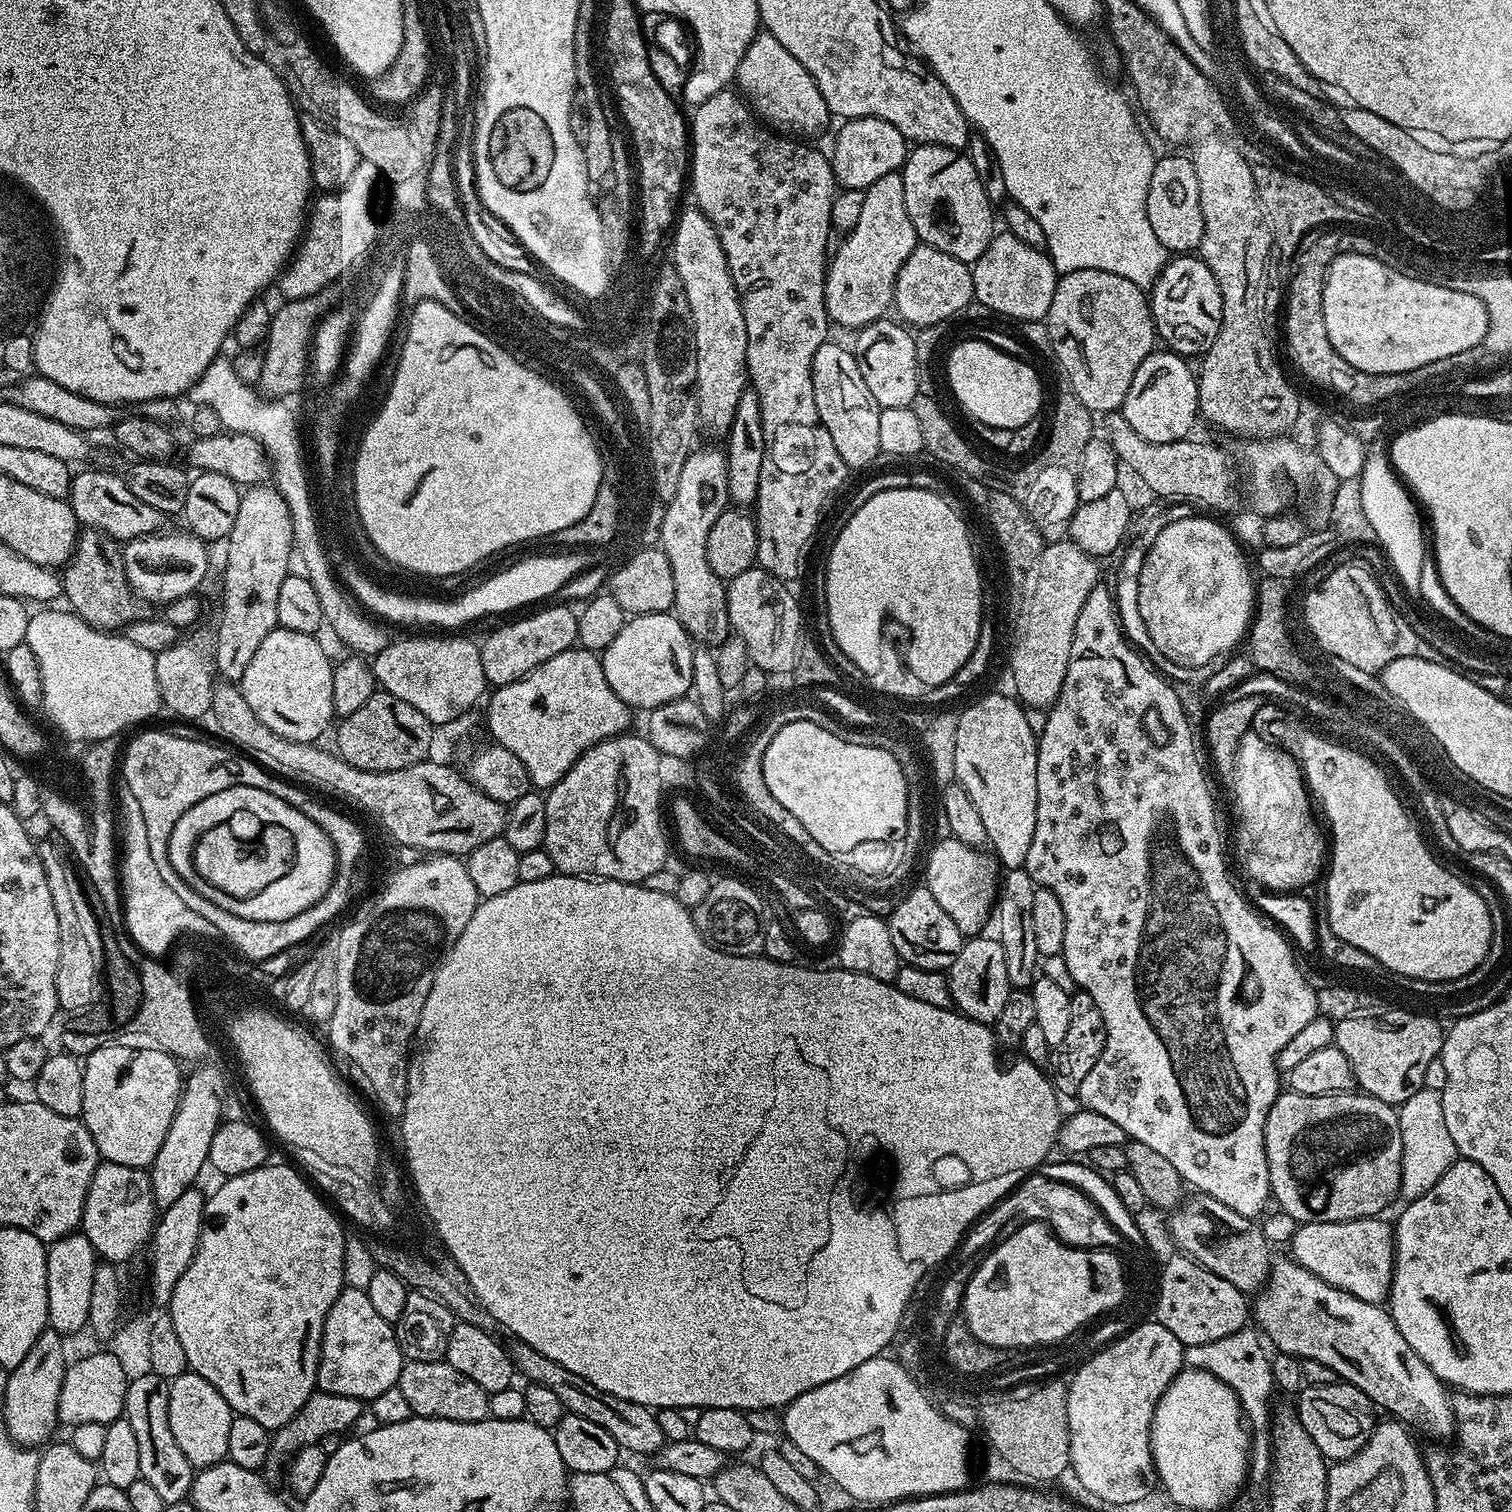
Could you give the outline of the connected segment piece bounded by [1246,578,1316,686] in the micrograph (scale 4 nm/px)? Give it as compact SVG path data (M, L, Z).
M1261 579L1258 584L1258 599L1255 601L1254 619L1246 636L1247 651L1250 659L1261 673L1276 676L1287 684L1311 685L1316 672L1312 664L1292 645L1292 636L1288 633L1288 592L1285 581Z

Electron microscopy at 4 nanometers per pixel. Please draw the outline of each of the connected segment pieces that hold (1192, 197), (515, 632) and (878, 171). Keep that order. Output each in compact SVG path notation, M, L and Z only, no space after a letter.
M1177 154L1161 155L1154 166L1154 174L1150 174L1150 186L1146 190L1146 218L1150 218L1150 226L1154 229L1158 242L1170 254L1192 254L1199 249L1204 233L1202 222L1202 197L1198 194L1198 174L1194 174L1194 166L1185 156Z
M543 608L536 610L541 610L541 612L536 612L533 616L524 616L521 620L512 620L509 624L494 629L479 645L482 671L489 685L499 686L510 682L518 682L518 678L522 678L526 674L530 674L530 670L542 666L542 662L550 662L550 658L554 658L554 654L562 654L567 648L571 648L577 643L577 613L575 611L571 612L568 608Z
M858 118L844 120L844 129L836 136L836 145L830 151L832 173L836 175L836 183L841 189L869 188L878 178L885 174L900 172L904 166L904 159L910 151L909 141L890 122L882 118Z

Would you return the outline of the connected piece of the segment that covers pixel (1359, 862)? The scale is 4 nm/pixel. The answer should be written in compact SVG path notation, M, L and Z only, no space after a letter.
M1324 734L1318 737L1318 752L1302 752L1295 757L1304 772L1309 793L1318 801L1319 807L1320 804L1324 807L1324 816L1328 819L1329 826L1332 827L1332 836L1330 832L1330 863L1327 865L1326 879L1323 881L1325 884L1324 904L1322 904L1323 911L1327 912L1330 918L1330 930L1334 930L1334 934L1338 934L1338 938L1342 938L1342 942L1350 942L1350 946L1358 946L1358 950L1370 954L1370 958L1376 959L1386 970L1393 971L1394 974L1405 975L1407 978L1424 979L1438 983L1443 980L1461 979L1476 971L1487 957L1488 948L1491 946L1491 912L1487 908L1486 902L1473 890L1467 879L1464 881L1462 877L1455 876L1450 869L1443 868L1432 857L1431 850L1424 845L1423 838L1416 833L1415 826L1408 821L1408 816L1404 813L1399 798L1392 793L1387 778L1380 773L1379 766L1381 765L1355 747L1343 742L1328 741Z

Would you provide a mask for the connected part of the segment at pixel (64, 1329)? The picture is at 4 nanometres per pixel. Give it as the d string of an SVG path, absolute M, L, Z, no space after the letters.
M77 1230L69 1236L47 1245L46 1254L46 1290L48 1291L48 1327L65 1338L71 1338L75 1332L84 1332L88 1327L90 1314L90 1290L94 1286L94 1274L98 1257L90 1238Z

